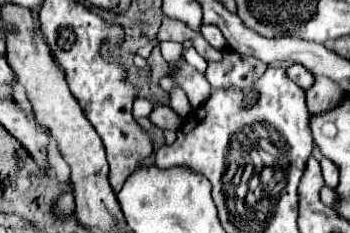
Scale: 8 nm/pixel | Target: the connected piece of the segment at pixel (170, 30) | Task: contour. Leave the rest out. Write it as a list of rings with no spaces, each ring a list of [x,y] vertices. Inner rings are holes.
[[[164,16],[162,20],[162,26],[160,26],[160,32],[156,36],[158,42],[164,42],[164,40],[174,40],[174,42],[184,42],[184,40],[190,40],[192,32],[178,20],[172,20],[168,16]]]

